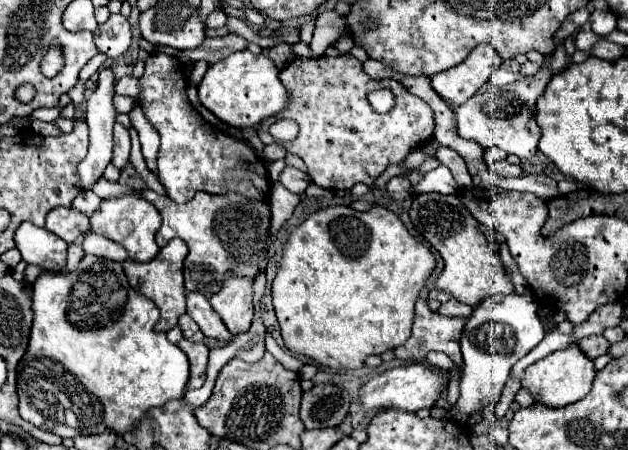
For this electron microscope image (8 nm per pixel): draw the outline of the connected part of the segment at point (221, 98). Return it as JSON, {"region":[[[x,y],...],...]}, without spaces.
{"region":[[[247,49],[231,53],[229,57],[209,65],[197,89],[203,107],[231,127],[257,127],[263,119],[281,113],[285,103],[289,103],[289,93],[279,79],[275,63],[265,53],[253,55]]]}

